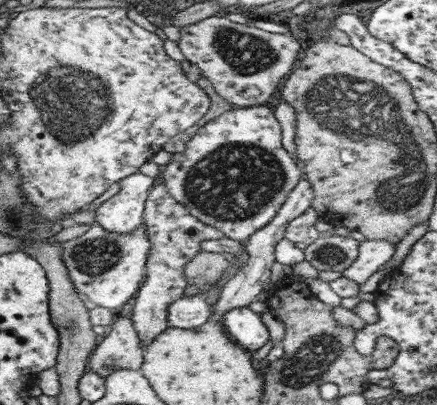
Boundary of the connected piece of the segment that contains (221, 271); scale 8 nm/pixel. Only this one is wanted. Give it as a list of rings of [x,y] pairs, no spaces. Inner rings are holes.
[[[204,250],[186,264],[185,276],[190,285],[198,286],[206,282],[218,282],[230,269],[230,260],[224,254]]]

